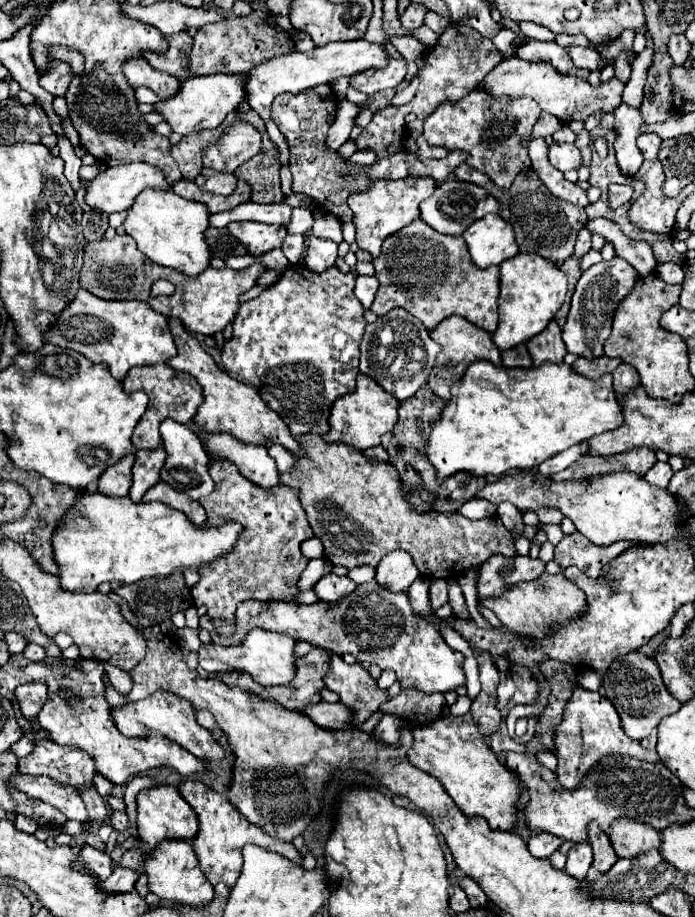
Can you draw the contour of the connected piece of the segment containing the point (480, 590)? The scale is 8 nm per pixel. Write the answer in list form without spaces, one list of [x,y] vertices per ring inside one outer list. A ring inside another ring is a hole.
[[[492,555],[488,557],[480,569],[476,579],[476,593],[478,599],[490,599],[490,597],[502,597],[506,589],[510,589],[516,583],[532,581],[544,573],[544,561],[530,559],[522,555],[504,557],[504,555]]]

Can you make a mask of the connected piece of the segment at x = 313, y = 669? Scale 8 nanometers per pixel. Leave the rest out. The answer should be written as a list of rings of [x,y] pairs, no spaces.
[[[314,647],[308,655],[304,655],[304,657],[300,657],[298,661],[296,661],[296,679],[286,687],[286,691],[292,691],[292,693],[284,693],[282,689],[268,689],[268,687],[260,687],[260,685],[256,685],[252,679],[250,679],[250,675],[242,675],[242,673],[216,673],[216,675],[212,675],[212,673],[206,673],[204,669],[196,669],[198,671],[198,675],[200,677],[204,677],[204,679],[208,679],[208,677],[216,677],[216,679],[220,679],[220,681],[224,681],[228,687],[248,687],[248,691],[250,693],[256,693],[258,691],[258,695],[262,695],[264,699],[276,699],[276,703],[278,705],[284,705],[284,707],[288,707],[288,709],[302,709],[304,705],[308,705],[308,703],[318,703],[320,701],[320,689],[324,689],[326,685],[324,685],[324,675],[328,673],[328,669],[330,669],[330,653],[328,651],[324,651],[324,649],[320,649],[320,647]]]

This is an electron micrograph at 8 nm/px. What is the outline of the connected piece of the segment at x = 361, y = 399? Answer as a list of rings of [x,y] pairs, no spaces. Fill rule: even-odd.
[[[358,375],[356,389],[344,397],[340,397],[334,407],[332,415],[328,419],[330,431],[324,435],[326,443],[346,443],[358,451],[364,451],[368,447],[380,445],[380,437],[384,433],[390,433],[398,419],[398,407],[400,401],[396,401],[388,391],[384,391],[374,379],[368,379],[366,375]]]

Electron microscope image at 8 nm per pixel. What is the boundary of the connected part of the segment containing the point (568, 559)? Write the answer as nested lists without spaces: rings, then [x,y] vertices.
[[[574,531],[570,535],[564,535],[564,539],[556,545],[554,561],[560,565],[560,569],[576,565],[582,573],[594,579],[600,575],[600,567],[604,563],[612,561],[632,545],[634,543],[612,543],[608,547],[600,547],[590,543],[580,531]]]

